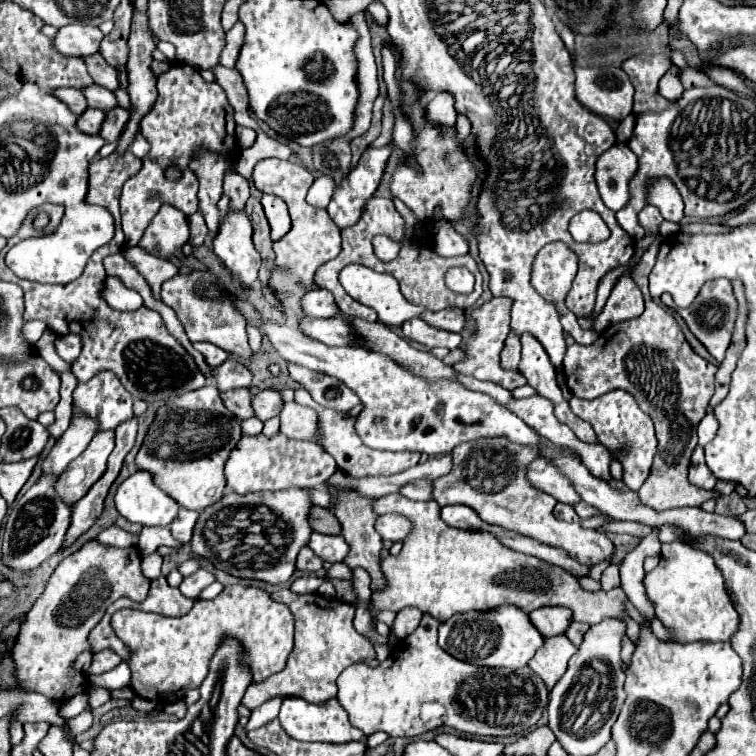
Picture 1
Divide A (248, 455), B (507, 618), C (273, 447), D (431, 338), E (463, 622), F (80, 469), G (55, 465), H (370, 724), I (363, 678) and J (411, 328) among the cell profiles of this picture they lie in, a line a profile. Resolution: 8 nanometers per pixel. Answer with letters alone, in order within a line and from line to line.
A C
B E
D J
F
G
H I

